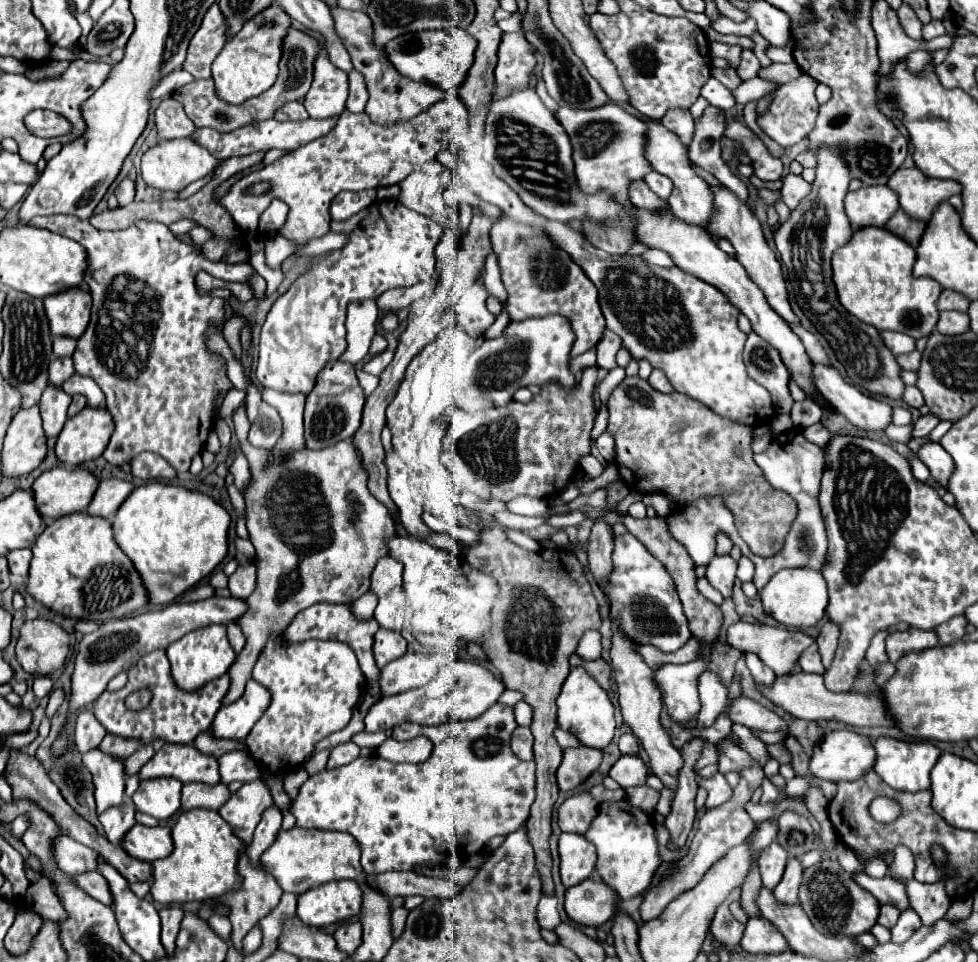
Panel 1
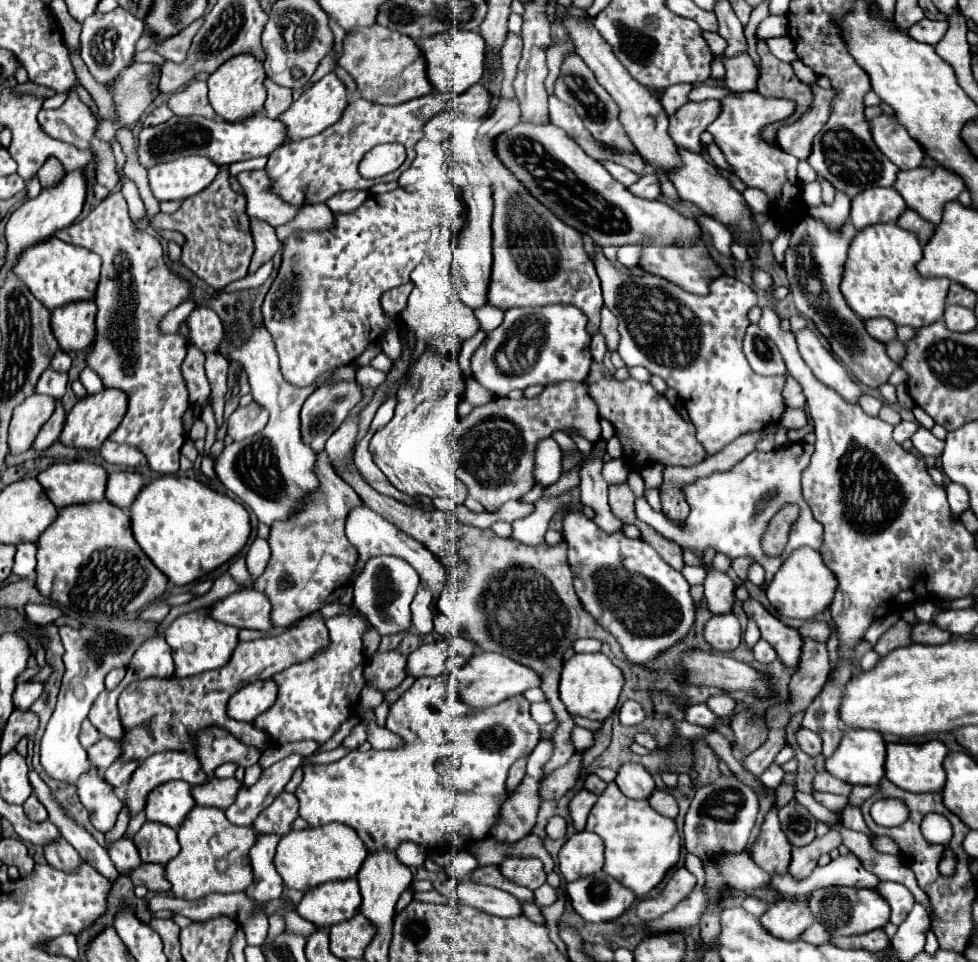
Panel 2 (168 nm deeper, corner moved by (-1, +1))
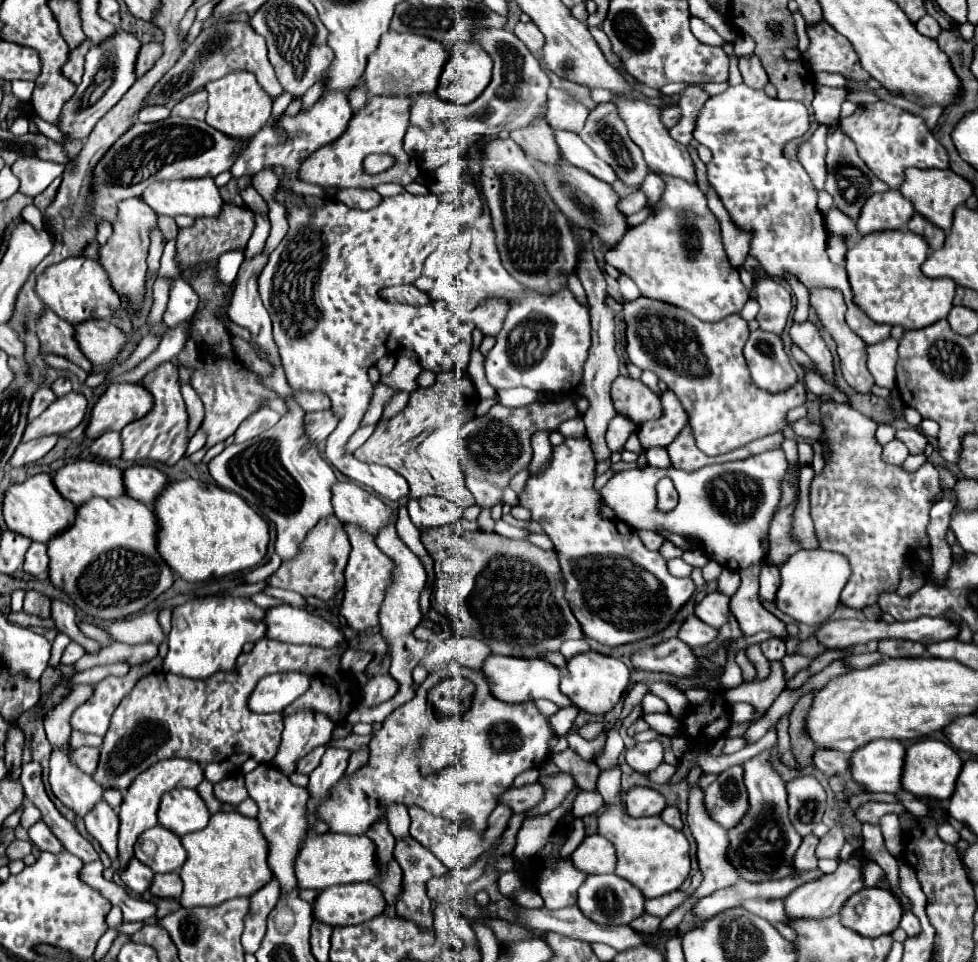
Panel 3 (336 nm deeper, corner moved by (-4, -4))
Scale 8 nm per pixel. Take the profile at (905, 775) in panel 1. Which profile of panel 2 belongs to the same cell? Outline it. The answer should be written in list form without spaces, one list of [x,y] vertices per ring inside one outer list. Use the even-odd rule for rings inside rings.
[[[929,739],[921,745],[917,743],[889,743],[889,759],[885,761],[885,777],[901,789],[921,793],[921,791],[941,791],[945,785],[943,761],[949,749],[939,739]]]

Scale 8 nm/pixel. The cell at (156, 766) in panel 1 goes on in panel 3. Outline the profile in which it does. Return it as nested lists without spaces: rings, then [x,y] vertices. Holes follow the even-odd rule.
[[[170,758],[170,760],[160,760],[156,762],[152,768],[144,770],[142,774],[136,776],[136,780],[130,784],[128,792],[124,794],[124,802],[120,808],[120,860],[122,860],[122,868],[128,864],[128,860],[134,856],[134,844],[138,840],[138,836],[156,826],[156,812],[158,812],[158,804],[164,792],[174,790],[178,786],[186,786],[186,788],[196,788],[200,782],[204,780],[204,770],[200,764],[192,762],[192,760],[184,760],[184,758]]]

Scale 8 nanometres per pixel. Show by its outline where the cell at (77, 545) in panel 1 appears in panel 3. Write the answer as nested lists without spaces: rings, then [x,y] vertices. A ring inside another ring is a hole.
[[[128,496],[112,500],[94,498],[78,506],[74,524],[48,542],[48,558],[50,582],[62,592],[66,592],[78,610],[98,620],[116,620],[136,614],[144,610],[148,604],[152,604],[160,594],[164,594],[174,582],[172,570],[156,552],[154,512]]]

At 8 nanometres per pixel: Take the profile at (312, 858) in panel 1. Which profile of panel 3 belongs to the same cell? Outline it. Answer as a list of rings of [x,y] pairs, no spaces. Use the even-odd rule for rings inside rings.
[[[314,834],[302,842],[300,852],[296,856],[294,872],[298,878],[298,888],[306,890],[324,890],[336,884],[350,882],[368,882],[376,876],[376,846],[368,836],[352,836],[352,834]]]

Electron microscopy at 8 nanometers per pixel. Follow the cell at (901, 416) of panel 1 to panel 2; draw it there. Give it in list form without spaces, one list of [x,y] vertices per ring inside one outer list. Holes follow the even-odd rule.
[[[883,405],[883,407],[881,407],[881,411],[879,411],[879,419],[887,421],[889,425],[897,425],[897,423],[901,421],[901,417],[899,417],[897,409],[895,409],[895,407],[891,407],[891,405]]]

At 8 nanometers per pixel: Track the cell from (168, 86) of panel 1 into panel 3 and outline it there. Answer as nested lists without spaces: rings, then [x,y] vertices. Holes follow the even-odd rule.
[[[26,156],[16,160],[11,170],[20,180],[22,194],[38,196],[52,184],[52,180],[64,176],[66,164],[40,160],[38,156]]]

